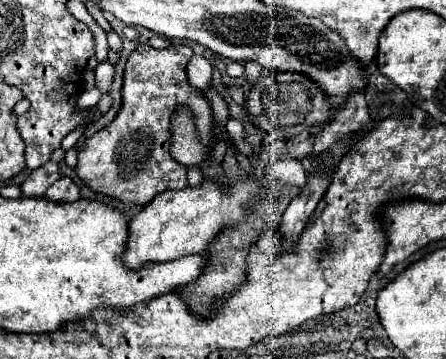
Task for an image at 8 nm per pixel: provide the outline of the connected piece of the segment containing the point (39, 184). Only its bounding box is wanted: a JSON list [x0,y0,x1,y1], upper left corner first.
[21,162,59,198]

